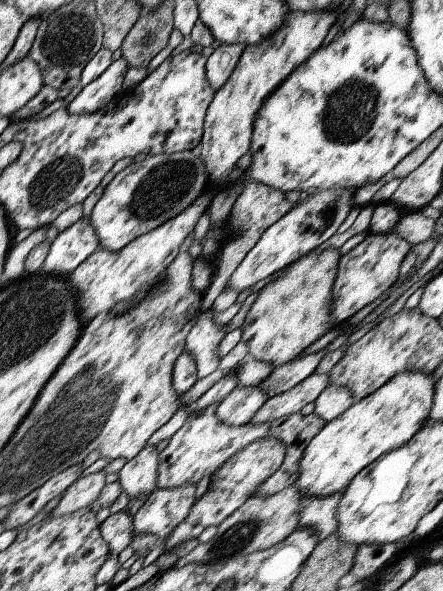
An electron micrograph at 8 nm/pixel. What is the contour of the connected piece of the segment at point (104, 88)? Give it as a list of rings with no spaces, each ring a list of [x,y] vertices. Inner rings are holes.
[[[120,57],[91,84],[82,88],[80,93],[68,104],[70,114],[92,114],[103,106],[108,106],[118,94],[122,93],[122,83],[126,76],[128,62]]]

